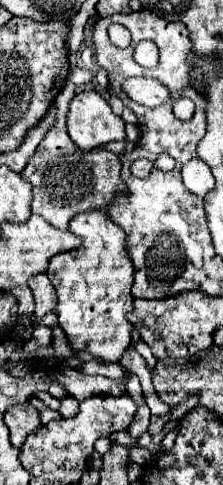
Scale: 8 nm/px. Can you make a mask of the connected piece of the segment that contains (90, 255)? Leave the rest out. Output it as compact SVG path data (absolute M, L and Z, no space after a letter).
M104 210L76 216L70 222L70 232L78 234L84 240L80 250L60 254L60 258L52 258L52 262L46 270L54 290L58 294L58 306L56 306L58 324L64 330L66 338L68 338L68 346L72 350L76 350L76 352L88 350L96 360L102 360L106 364L118 362L130 346L130 330L134 328L126 320L126 314L132 312L130 288L132 288L132 278L134 278L134 266L128 258L128 252L124 250L124 234L118 230L118 226L114 222L110 222L110 218L106 216Z

